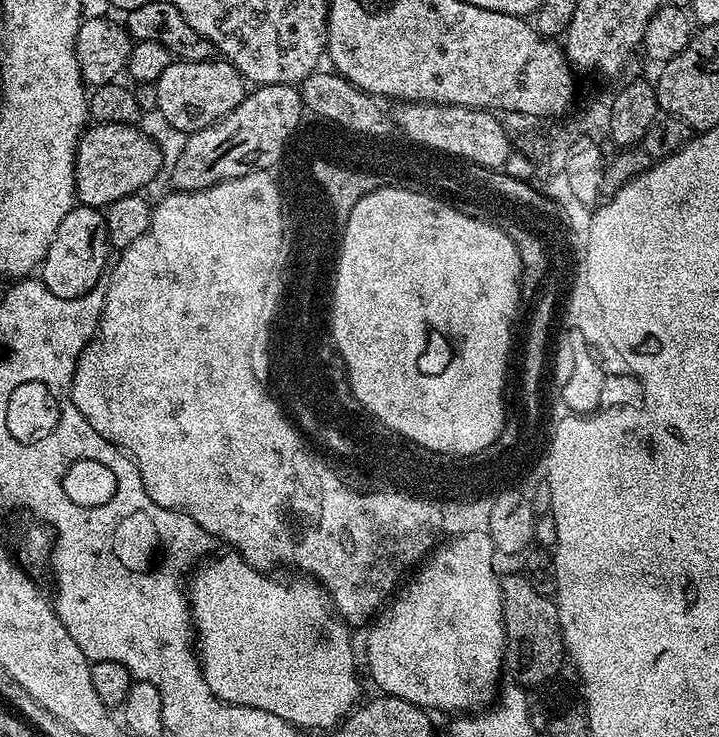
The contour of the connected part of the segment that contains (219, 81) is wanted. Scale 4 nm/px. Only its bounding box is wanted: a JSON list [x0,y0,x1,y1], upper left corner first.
[156,58,246,134]

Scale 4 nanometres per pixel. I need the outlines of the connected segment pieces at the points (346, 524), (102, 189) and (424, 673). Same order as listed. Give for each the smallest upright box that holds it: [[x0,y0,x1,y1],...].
[[74,171,436,625],[76,123,164,209],[366,536,506,714]]

